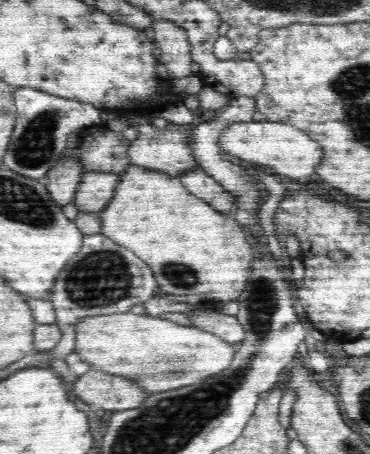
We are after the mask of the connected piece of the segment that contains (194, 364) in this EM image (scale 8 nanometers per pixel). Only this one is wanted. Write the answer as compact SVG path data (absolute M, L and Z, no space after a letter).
M134 312L112 313L111 315L96 315L85 317L75 325L74 355L90 365L95 372L108 373L111 376L126 377L142 391L149 394L168 392L172 389L193 385L202 379L218 374L232 365L235 346L216 335L199 330L195 327L183 327L171 321L151 317L149 314Z

